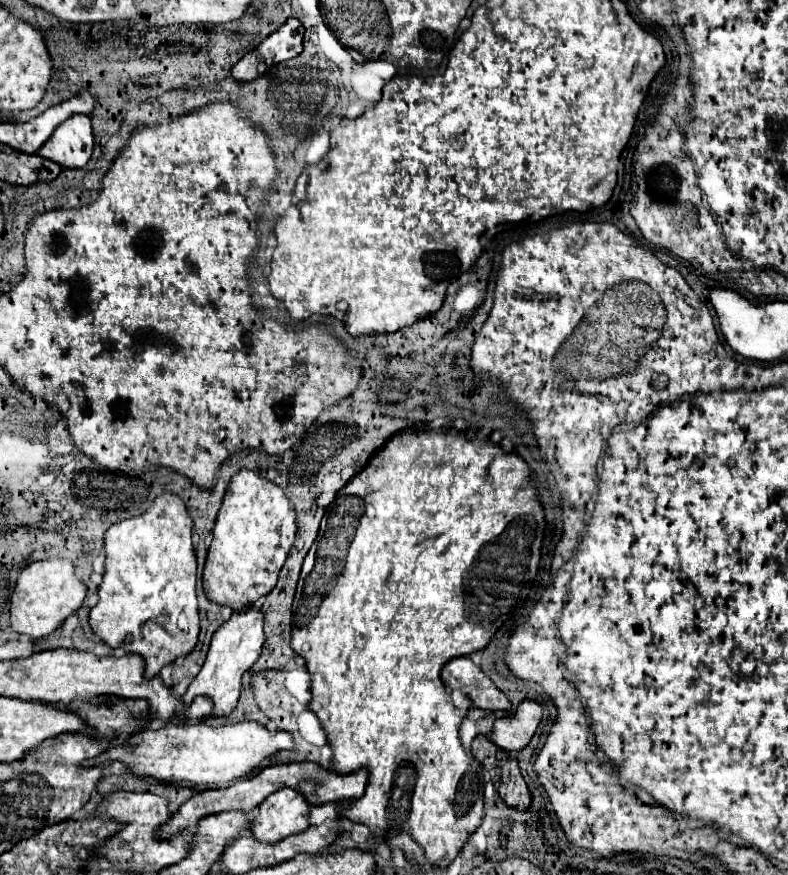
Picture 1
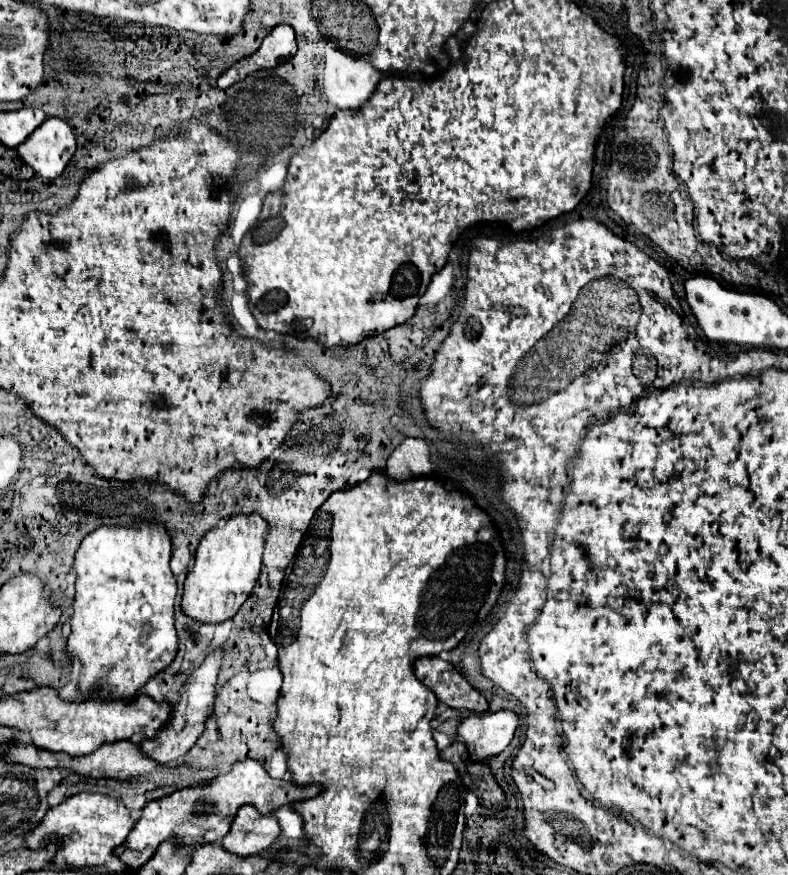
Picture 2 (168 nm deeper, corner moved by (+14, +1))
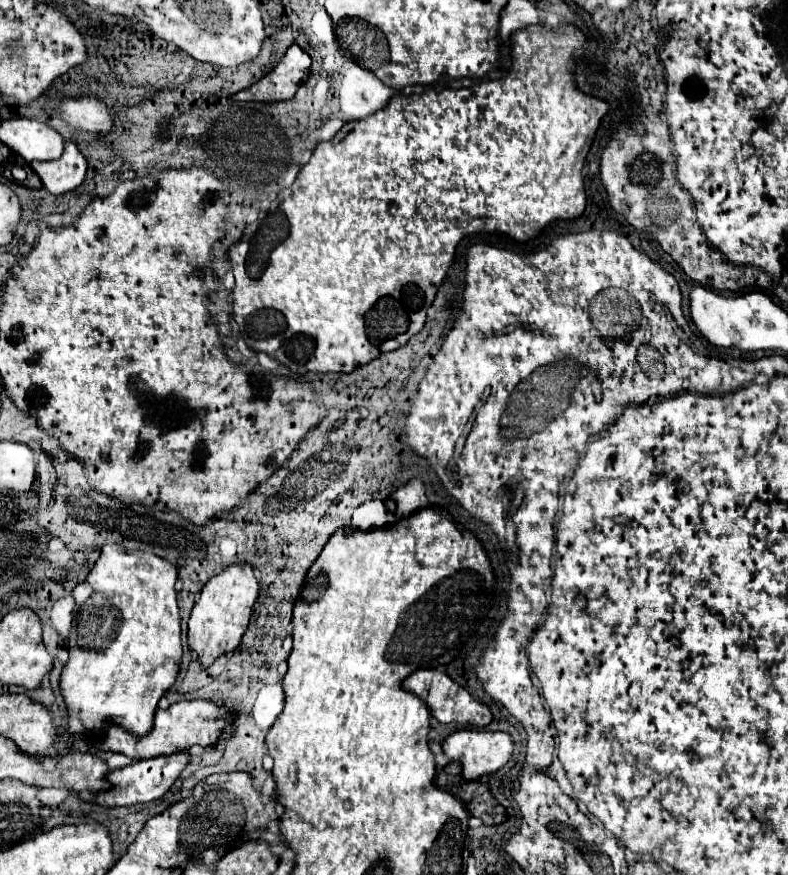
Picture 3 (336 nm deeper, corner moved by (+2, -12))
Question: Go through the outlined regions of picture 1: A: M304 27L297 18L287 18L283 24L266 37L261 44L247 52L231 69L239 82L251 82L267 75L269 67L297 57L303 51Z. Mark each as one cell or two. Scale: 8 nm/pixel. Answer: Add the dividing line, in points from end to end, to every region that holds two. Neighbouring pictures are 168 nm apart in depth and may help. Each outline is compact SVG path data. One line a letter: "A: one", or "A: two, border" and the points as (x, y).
A: one

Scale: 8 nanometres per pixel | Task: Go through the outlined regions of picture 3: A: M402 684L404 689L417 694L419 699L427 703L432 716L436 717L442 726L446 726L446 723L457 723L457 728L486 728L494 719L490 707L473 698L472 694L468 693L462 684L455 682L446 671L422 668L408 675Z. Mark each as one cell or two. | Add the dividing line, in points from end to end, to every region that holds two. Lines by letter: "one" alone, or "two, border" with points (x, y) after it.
A: one

